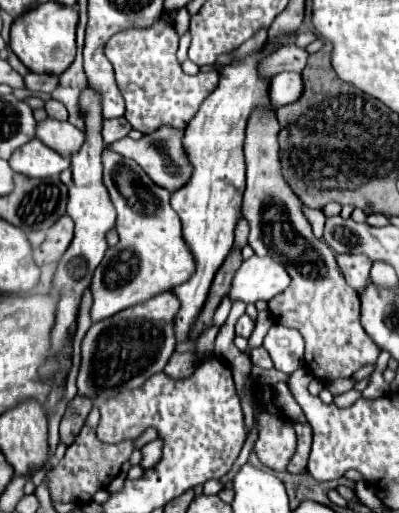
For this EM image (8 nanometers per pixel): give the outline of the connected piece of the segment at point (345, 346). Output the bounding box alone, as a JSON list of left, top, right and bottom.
[242,105,380,383]

